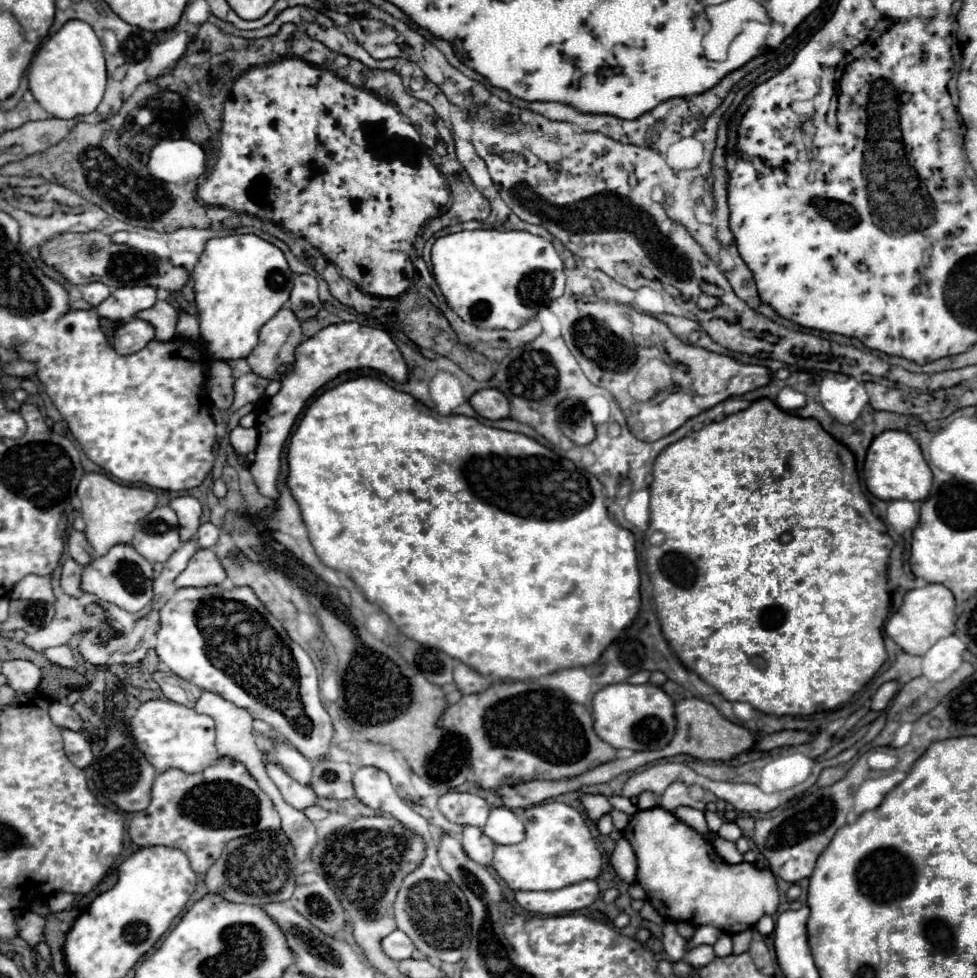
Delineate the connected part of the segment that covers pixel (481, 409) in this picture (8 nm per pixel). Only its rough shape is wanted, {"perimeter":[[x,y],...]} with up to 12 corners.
{"perimeter":[[498,389],[470,397],[474,411],[490,421],[510,417],[508,399]]}

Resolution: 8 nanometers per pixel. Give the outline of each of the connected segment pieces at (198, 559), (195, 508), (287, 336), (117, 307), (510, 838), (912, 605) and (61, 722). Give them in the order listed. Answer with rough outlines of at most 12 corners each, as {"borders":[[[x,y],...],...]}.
{"borders":[[[212,549],[192,555],[176,587],[220,585],[226,571]],[[184,495],[170,501],[180,519],[180,539],[196,537],[202,503]],[[282,307],[264,327],[250,369],[272,377],[292,365],[300,321]],[[122,287],[96,307],[100,317],[130,321],[156,303],[152,287]],[[508,807],[478,827],[496,845],[524,839],[524,823]],[[912,589],[886,621],[886,635],[924,655],[956,629],[952,591]],[[62,701],[50,703],[50,717],[58,727],[78,731],[80,715]]]}

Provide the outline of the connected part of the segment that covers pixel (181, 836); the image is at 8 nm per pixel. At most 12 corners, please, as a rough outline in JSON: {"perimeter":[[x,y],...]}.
{"perimeter":[[234,757],[156,775],[128,825],[204,875],[228,841],[280,831],[272,799]]}

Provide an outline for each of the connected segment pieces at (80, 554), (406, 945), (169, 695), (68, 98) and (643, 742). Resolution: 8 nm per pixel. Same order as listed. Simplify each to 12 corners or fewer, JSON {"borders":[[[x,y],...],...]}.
{"borders":[[[82,531],[68,535],[68,555],[80,565],[92,561]],[[392,931],[382,947],[394,961],[412,957],[416,949],[402,931]],[[154,673],[166,699],[194,707],[202,689],[174,673]],[[72,19],[36,51],[28,81],[58,119],[96,111],[102,43]],[[618,683],[592,701],[616,749],[662,749],[676,703],[652,683]]]}

